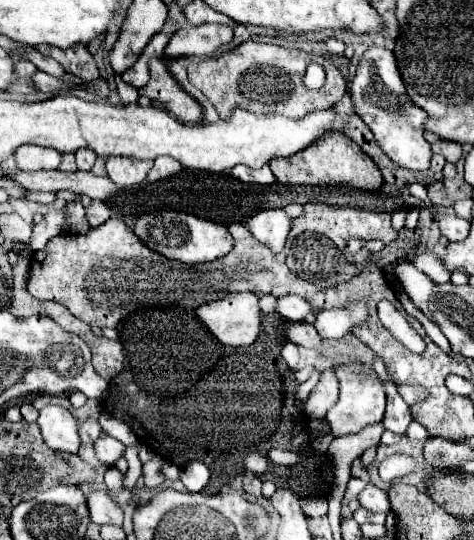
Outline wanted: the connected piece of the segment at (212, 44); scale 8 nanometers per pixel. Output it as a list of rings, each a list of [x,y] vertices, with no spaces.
[[[184,25],[168,41],[164,57],[184,55],[212,55],[220,45],[232,41],[232,29],[226,25]]]

